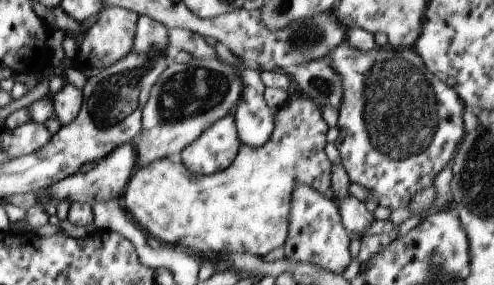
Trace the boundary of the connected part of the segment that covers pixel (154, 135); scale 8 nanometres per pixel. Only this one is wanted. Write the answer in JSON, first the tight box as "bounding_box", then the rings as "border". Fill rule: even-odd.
{"bounding_box":[137,57,242,168],"border":[[[193,57],[187,64],[170,61],[151,89],[141,115],[142,129],[138,144],[137,168],[150,165],[162,158],[176,156],[208,127],[225,115],[234,113],[242,93],[238,69],[216,58]]]}

